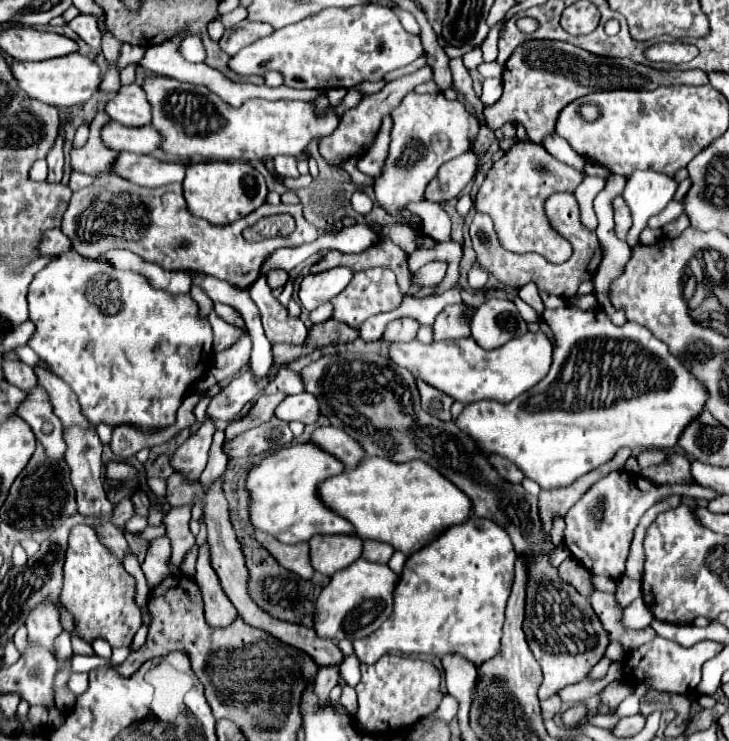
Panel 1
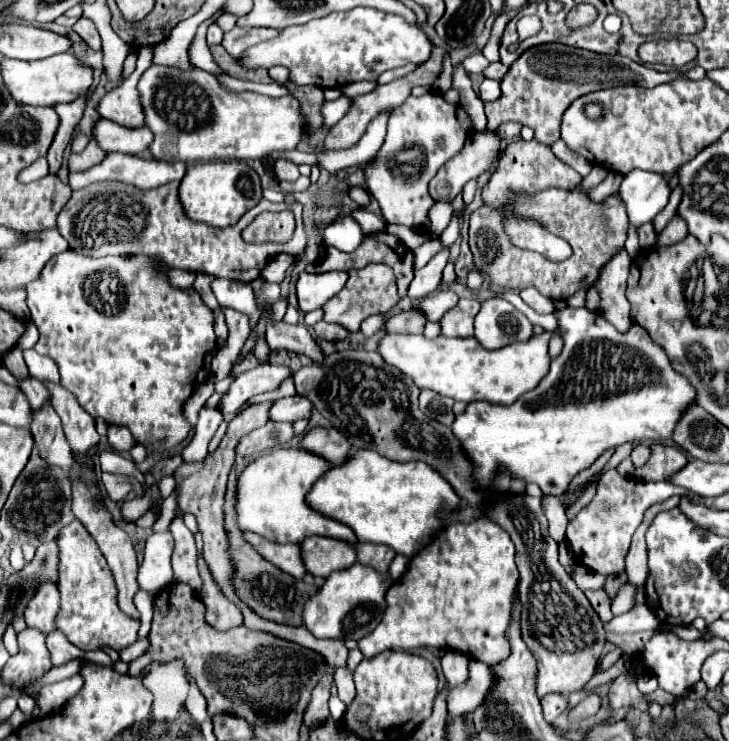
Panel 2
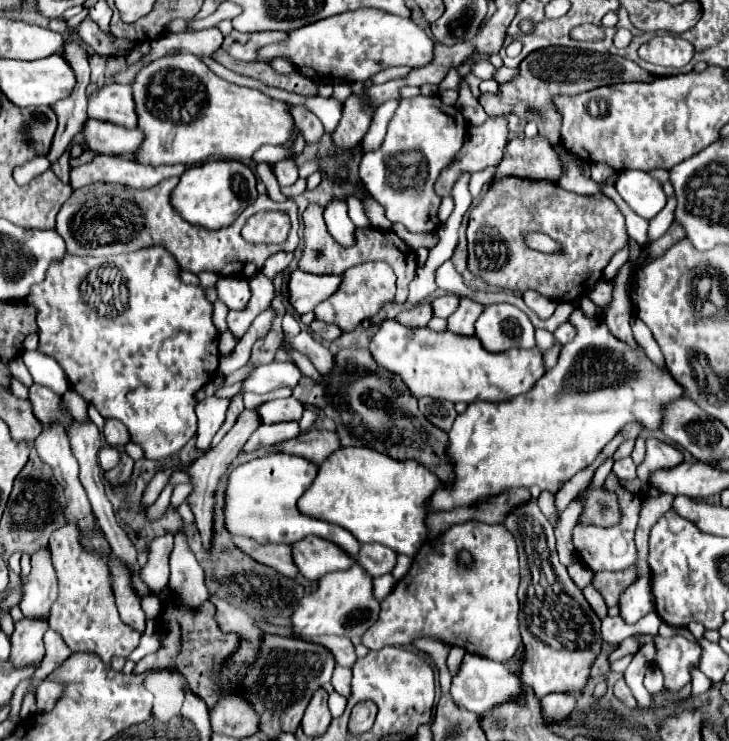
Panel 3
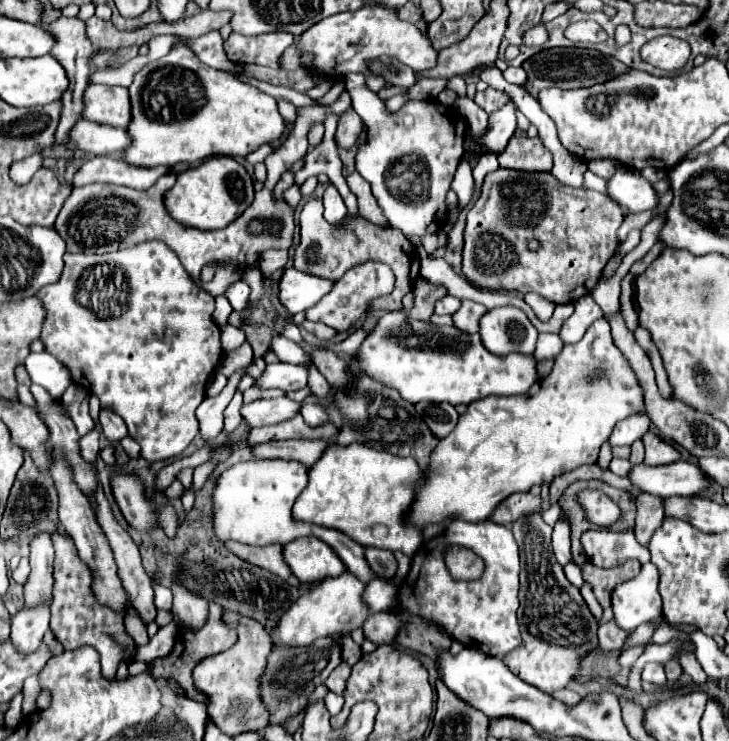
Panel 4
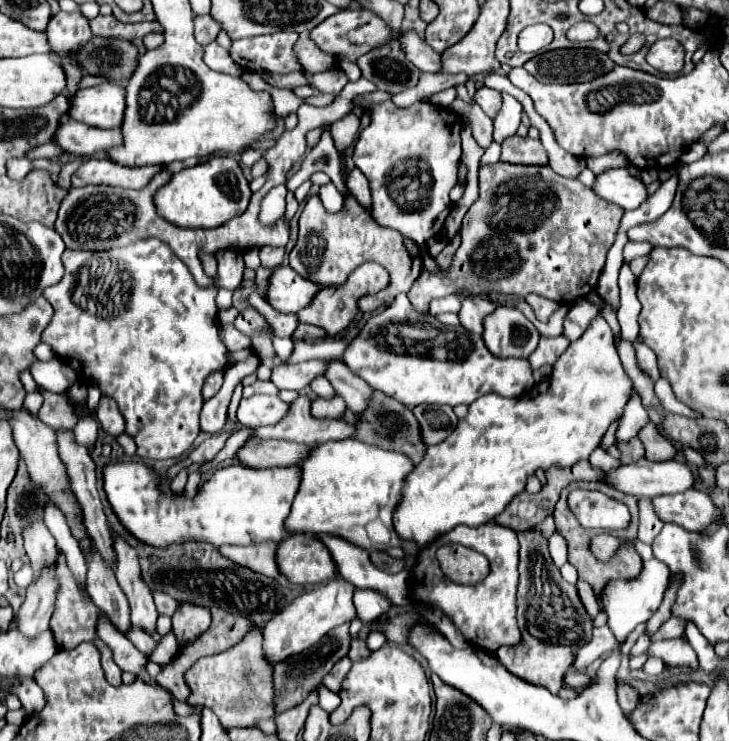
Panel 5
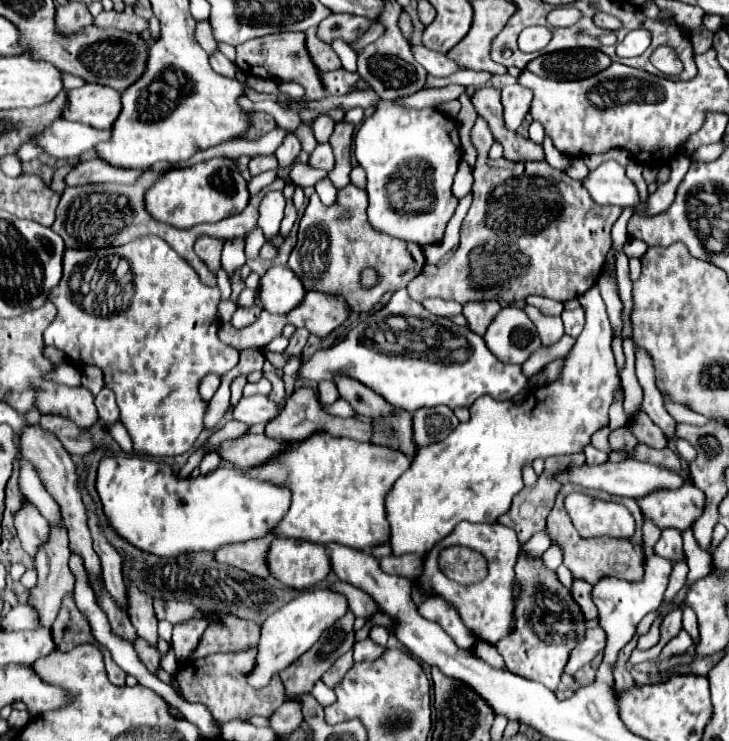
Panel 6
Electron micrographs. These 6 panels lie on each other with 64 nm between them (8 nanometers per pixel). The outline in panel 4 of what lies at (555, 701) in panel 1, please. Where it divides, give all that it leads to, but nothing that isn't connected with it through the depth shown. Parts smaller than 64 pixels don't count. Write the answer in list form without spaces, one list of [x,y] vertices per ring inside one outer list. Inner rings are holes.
[[[564,688],[564,690],[556,692],[552,698],[554,698],[554,700],[558,700],[558,702],[562,702],[562,704],[564,704],[564,706],[568,706],[568,708],[572,708],[572,706],[576,706],[576,704],[580,702],[580,696],[578,696],[576,692],[568,690],[568,688]]]

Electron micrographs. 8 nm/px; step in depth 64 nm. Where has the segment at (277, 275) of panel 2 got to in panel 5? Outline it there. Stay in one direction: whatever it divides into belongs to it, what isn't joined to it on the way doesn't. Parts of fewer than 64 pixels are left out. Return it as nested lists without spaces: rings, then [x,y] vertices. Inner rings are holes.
[[[264,246],[260,250],[260,262],[264,268],[278,268],[284,264],[284,248],[270,248],[270,246]]]

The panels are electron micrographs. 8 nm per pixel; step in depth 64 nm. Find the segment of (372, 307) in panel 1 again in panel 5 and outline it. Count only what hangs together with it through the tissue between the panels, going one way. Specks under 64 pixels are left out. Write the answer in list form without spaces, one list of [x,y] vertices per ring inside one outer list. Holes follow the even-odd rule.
[[[366,262],[362,266],[358,266],[344,284],[340,286],[330,286],[326,290],[322,290],[322,294],[318,294],[318,298],[314,298],[314,302],[310,302],[310,306],[306,306],[306,310],[300,310],[298,312],[298,318],[300,322],[306,322],[306,324],[314,324],[314,326],[320,326],[324,328],[330,336],[342,332],[358,314],[358,300],[366,294],[376,294],[384,288],[388,288],[390,284],[390,276],[388,272],[376,264],[376,262]]]

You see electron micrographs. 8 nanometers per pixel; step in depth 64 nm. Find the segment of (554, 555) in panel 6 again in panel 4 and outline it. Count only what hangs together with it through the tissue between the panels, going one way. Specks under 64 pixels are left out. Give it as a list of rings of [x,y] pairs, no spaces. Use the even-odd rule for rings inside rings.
[[[560,518],[554,526],[554,534],[552,534],[552,548],[554,554],[558,558],[558,562],[564,566],[568,562],[572,562],[572,554],[570,554],[570,524],[568,520]]]

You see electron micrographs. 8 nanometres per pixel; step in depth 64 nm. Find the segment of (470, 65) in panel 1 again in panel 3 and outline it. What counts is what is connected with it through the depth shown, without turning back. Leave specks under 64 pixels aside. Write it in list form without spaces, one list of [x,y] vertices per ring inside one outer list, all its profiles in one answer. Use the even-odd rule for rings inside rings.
[[[480,56],[478,60],[472,62],[472,74],[476,74],[482,80],[490,80],[494,74],[494,66],[488,62],[486,56]]]

